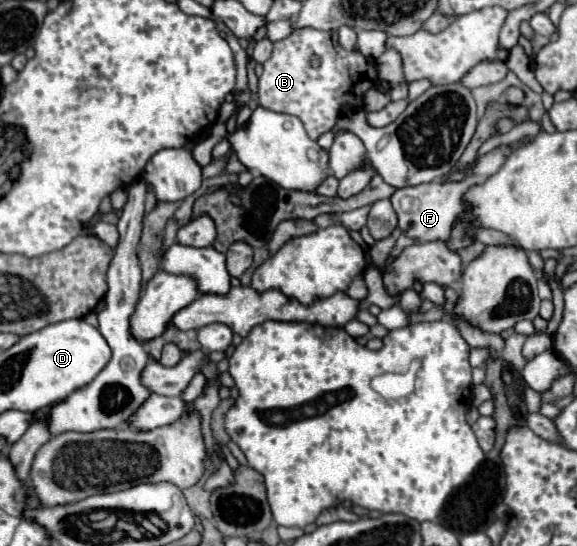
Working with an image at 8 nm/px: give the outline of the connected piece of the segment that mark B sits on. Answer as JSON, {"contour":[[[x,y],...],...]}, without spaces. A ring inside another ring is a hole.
{"contour":[[[299,28],[285,40],[279,40],[273,44],[271,58],[263,64],[263,74],[259,76],[259,88],[257,88],[257,104],[263,108],[269,108],[273,112],[293,114],[297,116],[309,138],[317,140],[321,134],[333,128],[335,120],[345,114],[347,110],[357,110],[363,106],[363,94],[377,84],[377,68],[373,60],[365,60],[361,52],[349,52],[343,50],[337,44],[337,32],[321,32],[315,28]],[[311,56],[321,56],[321,64],[317,68],[311,66]]]}

